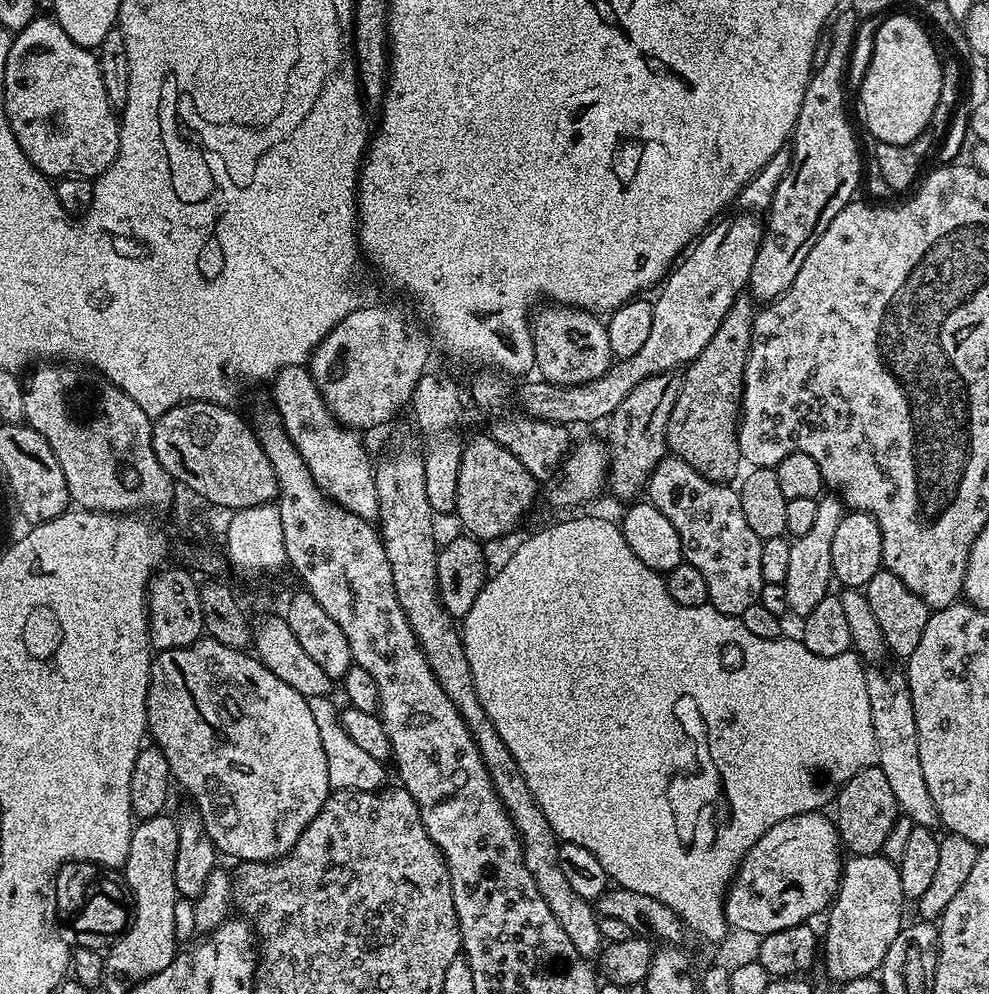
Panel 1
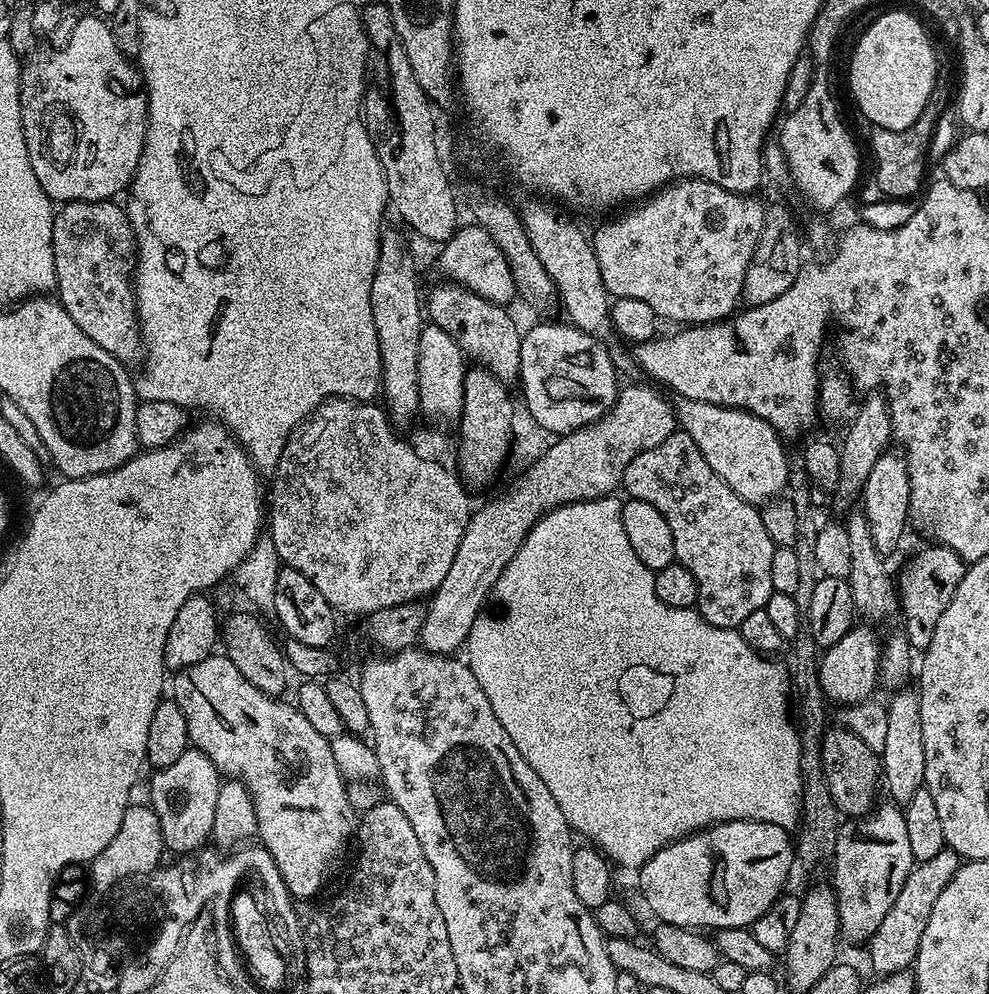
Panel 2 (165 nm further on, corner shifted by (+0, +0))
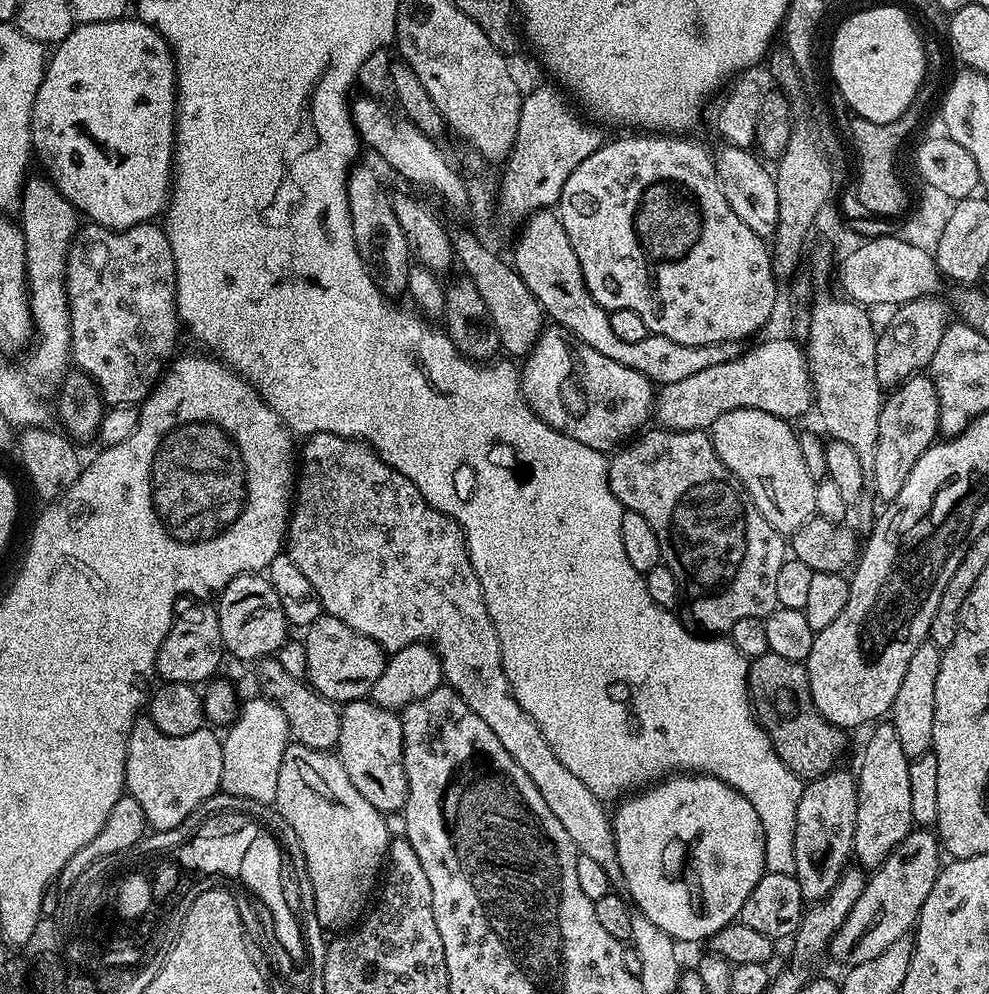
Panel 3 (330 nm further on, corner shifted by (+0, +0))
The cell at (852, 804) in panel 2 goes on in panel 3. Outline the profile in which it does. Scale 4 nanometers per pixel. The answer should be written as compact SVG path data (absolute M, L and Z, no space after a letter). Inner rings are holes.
M767 652L755 657L748 666L748 695L756 719L762 722L762 727L772 739L774 750L782 762L794 775L803 778L805 781L816 780L819 776L826 775L833 771L841 763L840 755L844 752L848 740L845 729L834 726L826 718L818 714L814 707L814 698L808 681L808 669L799 660L782 658L779 654Z

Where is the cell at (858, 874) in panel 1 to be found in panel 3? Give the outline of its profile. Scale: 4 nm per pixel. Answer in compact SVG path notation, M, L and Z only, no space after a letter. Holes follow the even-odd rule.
M880 722L871 729L872 737L864 744L864 753L860 756L860 772L856 776L856 825L854 826L854 842L852 851L859 867L865 870L879 868L896 845L902 843L913 831L912 815L910 814L910 770L908 756L898 742L897 731L891 722Z

